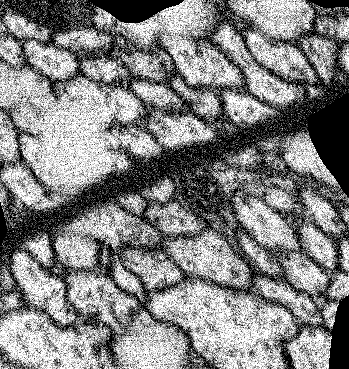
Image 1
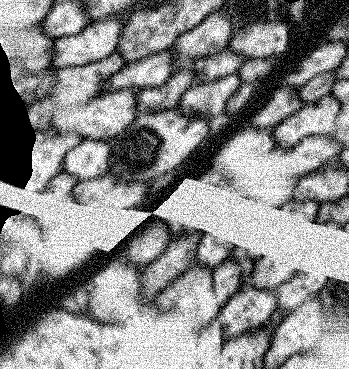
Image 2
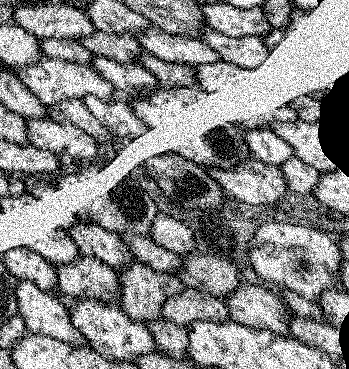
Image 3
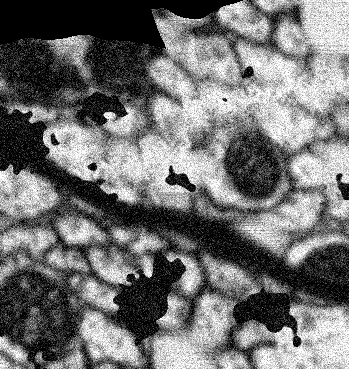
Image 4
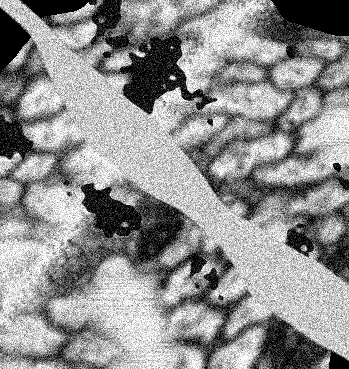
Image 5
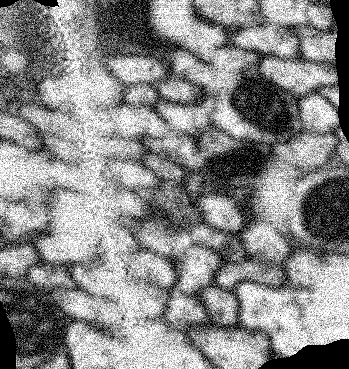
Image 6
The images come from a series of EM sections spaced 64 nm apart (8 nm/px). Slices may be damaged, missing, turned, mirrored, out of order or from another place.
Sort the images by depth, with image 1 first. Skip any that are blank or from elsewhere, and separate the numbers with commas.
1, 5, 3, 2, 4, 6

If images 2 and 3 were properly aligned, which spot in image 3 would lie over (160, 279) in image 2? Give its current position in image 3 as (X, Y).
(177, 273)

